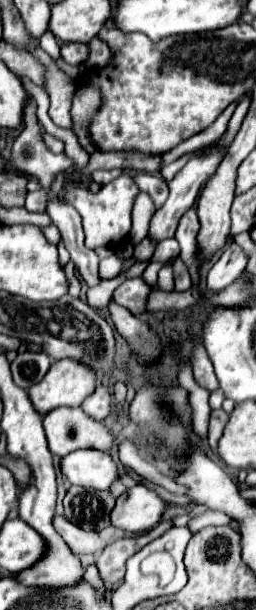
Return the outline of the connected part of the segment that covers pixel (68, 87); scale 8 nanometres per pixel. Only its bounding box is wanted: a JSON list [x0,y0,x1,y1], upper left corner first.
[30,47,76,129]

